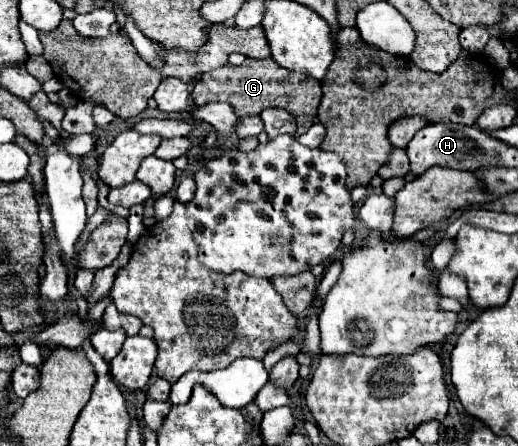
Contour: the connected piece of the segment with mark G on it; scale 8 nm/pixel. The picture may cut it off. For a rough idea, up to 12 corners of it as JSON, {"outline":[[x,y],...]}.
{"outline":[[272,58],[224,64],[194,82],[198,106],[240,116],[284,108],[298,134],[314,124],[322,86]]}

